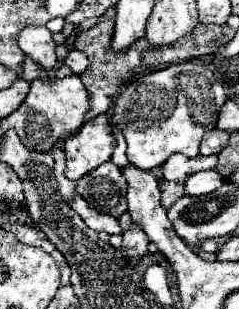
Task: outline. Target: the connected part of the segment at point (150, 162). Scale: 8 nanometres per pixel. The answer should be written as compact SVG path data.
M181 62L127 84L113 106L111 118L127 140L129 162L141 170L151 170L161 166L175 152L191 158L197 156L201 138L215 128L223 102L223 84L207 66Z

